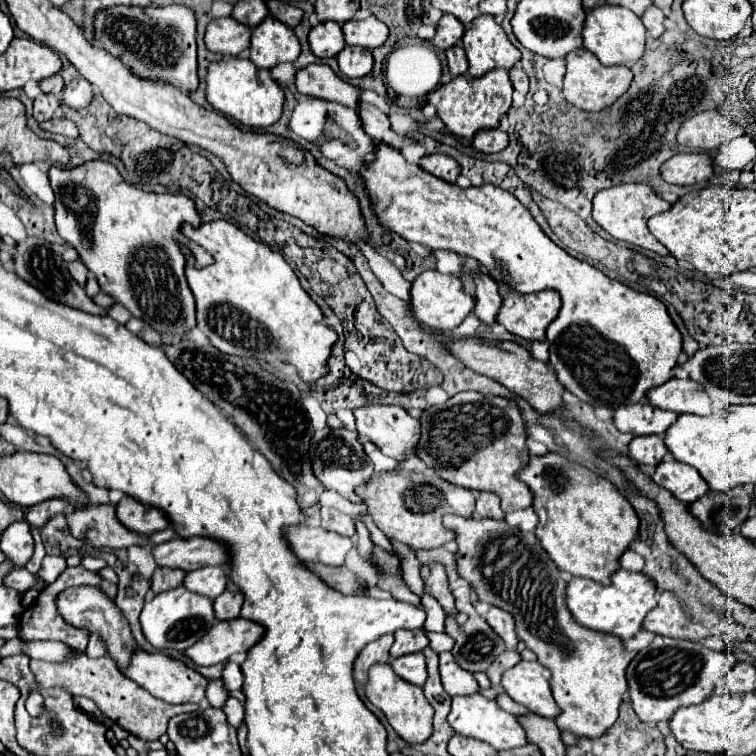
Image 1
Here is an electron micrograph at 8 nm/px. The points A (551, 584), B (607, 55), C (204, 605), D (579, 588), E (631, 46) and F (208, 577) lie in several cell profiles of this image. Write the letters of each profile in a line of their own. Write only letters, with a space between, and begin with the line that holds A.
A
B E
C
D
F

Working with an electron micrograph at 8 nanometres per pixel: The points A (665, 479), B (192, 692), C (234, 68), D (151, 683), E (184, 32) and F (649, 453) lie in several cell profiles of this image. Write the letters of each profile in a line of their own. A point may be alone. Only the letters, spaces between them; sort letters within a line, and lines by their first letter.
A
B D
C
E
F

